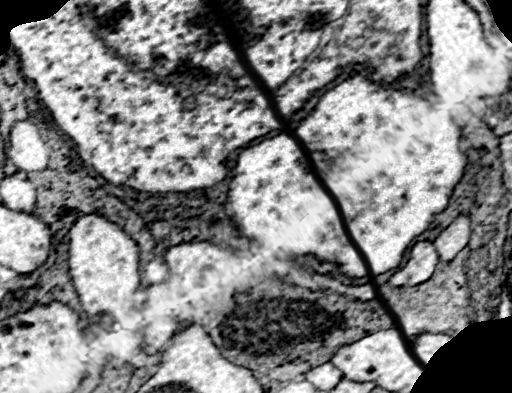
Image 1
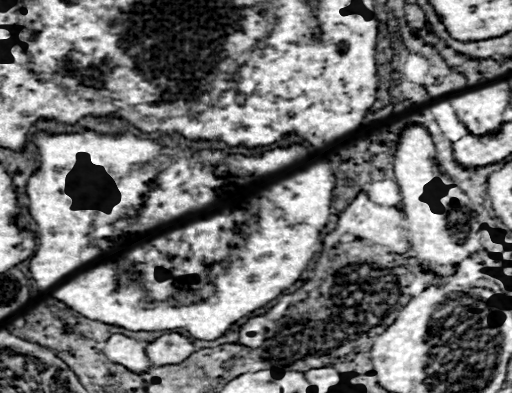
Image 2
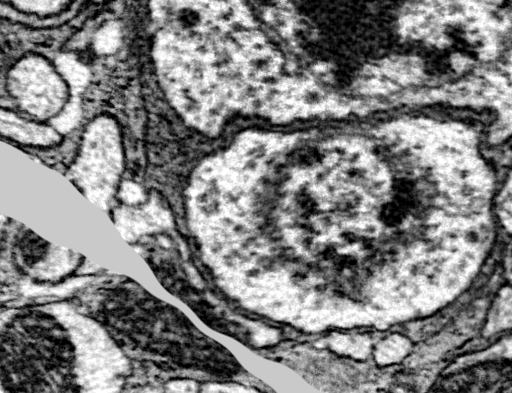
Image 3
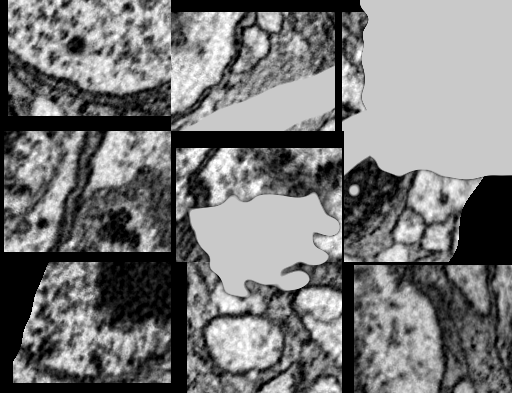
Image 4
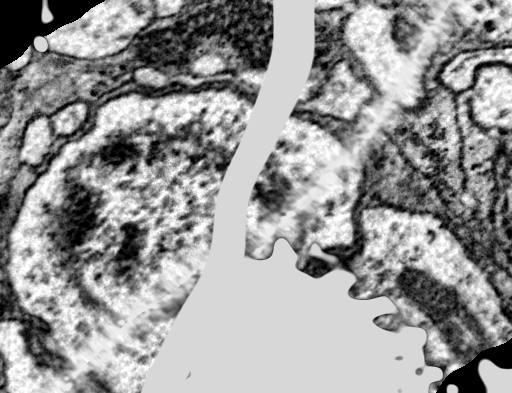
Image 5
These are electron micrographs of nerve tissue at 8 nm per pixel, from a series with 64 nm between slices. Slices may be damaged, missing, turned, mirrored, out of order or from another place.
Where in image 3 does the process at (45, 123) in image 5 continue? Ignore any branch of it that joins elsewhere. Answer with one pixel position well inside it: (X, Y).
(395, 348)

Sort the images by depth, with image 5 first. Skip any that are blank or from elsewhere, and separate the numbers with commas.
5, 2, 3, 4, 1

